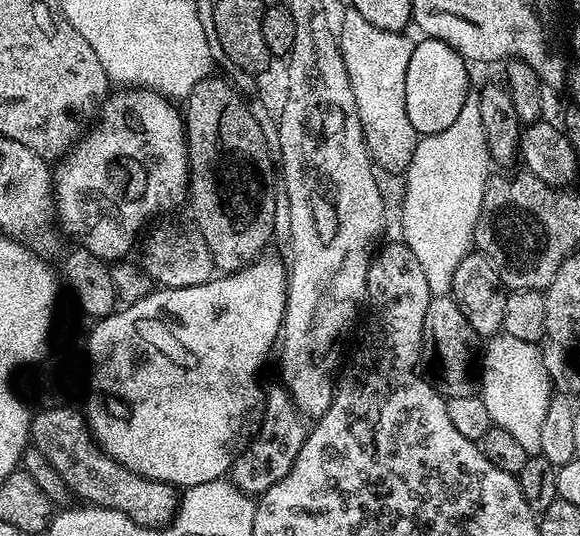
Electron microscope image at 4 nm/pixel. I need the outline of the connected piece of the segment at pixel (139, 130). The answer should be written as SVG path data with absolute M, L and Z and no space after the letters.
M116 92L101 105L96 116L98 125L95 128L93 125L53 169L56 216L60 221L60 228L62 224L63 230L74 239L75 245L87 248L92 256L98 256L107 262L121 261L125 257L122 255L133 246L134 235L138 231L141 233L151 221L158 218L153 216L170 212L181 204L183 207L190 182L186 129L179 109L177 112L174 109L177 107L167 97L156 92Z

